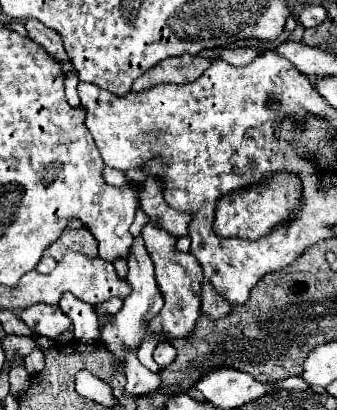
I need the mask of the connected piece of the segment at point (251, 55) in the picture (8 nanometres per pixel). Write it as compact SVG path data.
M226 49L220 59L232 63L232 65L246 65L252 63L256 59L256 51L254 49Z

